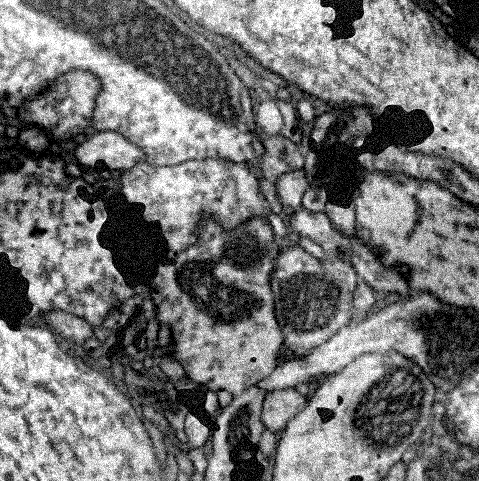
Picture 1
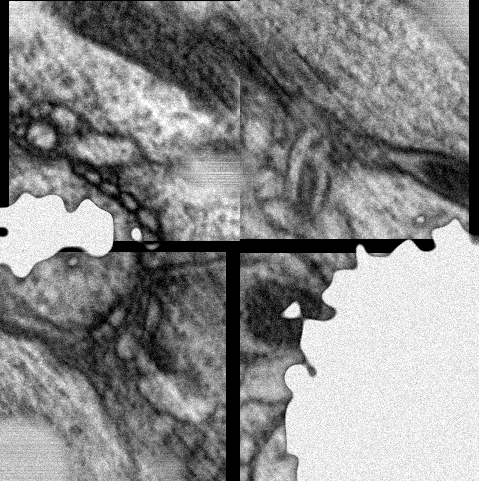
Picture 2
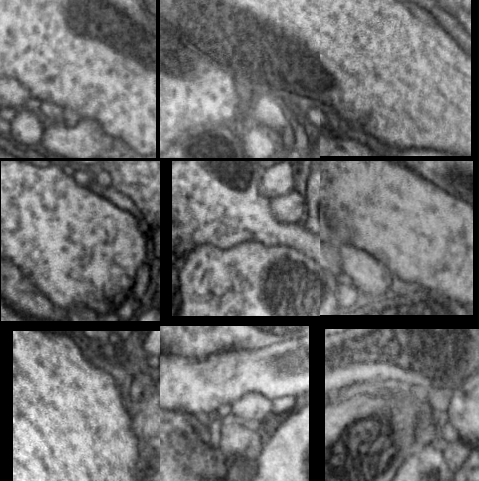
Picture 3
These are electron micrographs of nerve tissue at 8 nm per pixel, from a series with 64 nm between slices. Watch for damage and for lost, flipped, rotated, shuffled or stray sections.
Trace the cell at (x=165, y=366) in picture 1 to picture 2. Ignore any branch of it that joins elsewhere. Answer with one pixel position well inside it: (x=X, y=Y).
(x=147, y=364)

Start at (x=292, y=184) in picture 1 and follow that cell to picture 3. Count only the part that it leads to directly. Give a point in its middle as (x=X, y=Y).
(x=275, y=181)

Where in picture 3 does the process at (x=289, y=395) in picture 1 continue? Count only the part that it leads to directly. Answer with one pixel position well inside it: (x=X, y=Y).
(x=250, y=405)

